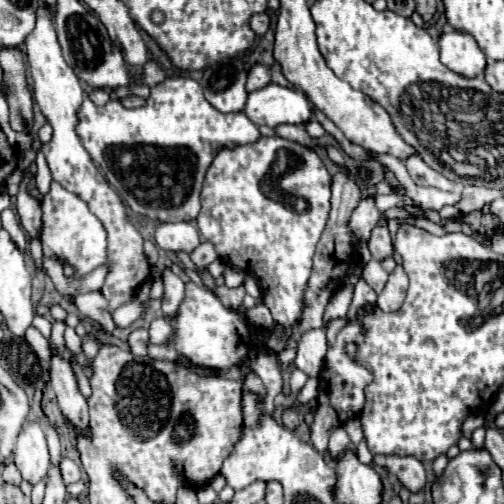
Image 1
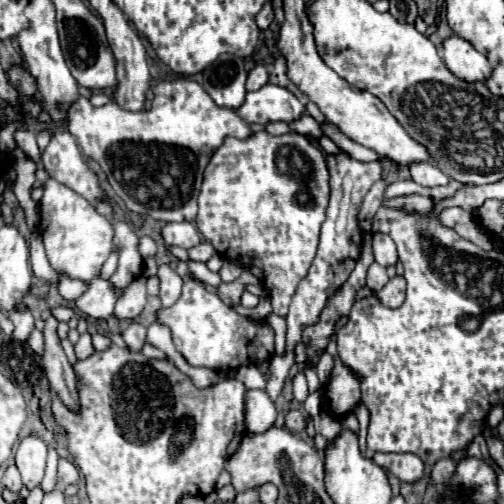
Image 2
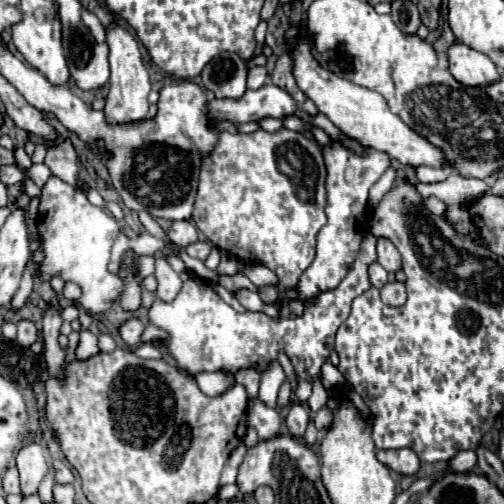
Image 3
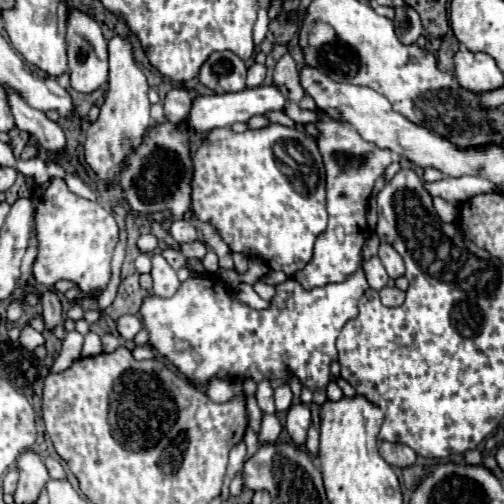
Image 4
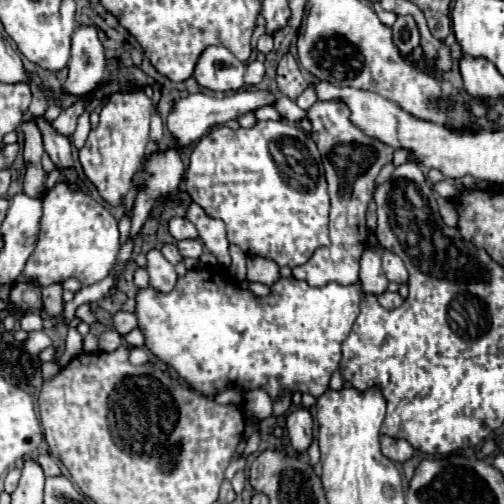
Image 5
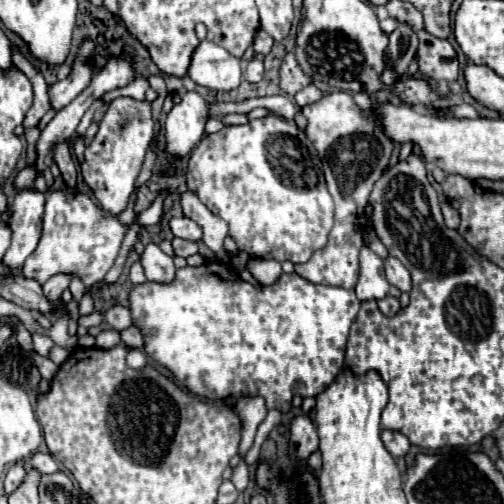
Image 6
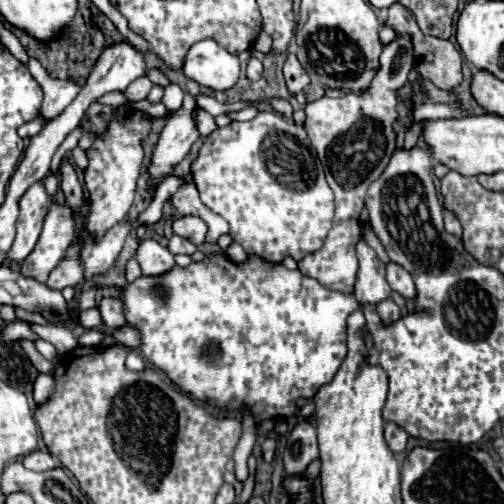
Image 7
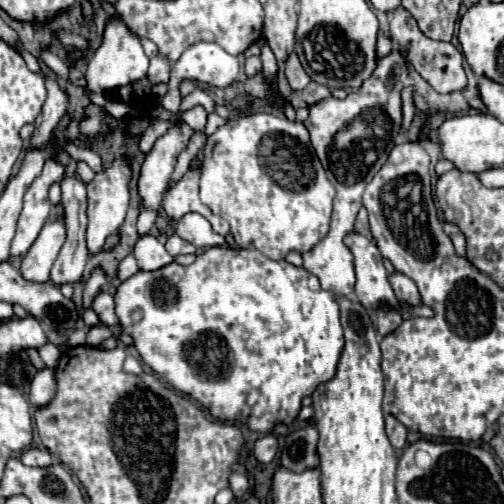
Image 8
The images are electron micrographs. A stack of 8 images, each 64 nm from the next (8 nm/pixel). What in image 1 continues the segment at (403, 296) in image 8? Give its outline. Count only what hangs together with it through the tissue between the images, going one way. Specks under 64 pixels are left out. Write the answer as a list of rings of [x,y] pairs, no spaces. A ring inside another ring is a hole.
[[[376,226],[376,228],[372,230],[370,240],[368,240],[368,248],[370,248],[370,252],[372,252],[372,258],[378,260],[378,262],[382,262],[384,258],[392,256],[392,254],[394,254],[394,246],[392,246],[392,236],[390,236],[388,228]]]

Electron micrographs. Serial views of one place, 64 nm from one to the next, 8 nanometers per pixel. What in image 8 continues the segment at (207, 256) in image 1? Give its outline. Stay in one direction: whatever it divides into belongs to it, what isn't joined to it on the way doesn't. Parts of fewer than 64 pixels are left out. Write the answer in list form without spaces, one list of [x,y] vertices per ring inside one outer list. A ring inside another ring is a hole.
[[[172,234],[170,238],[168,238],[168,242],[166,242],[166,250],[170,252],[170,256],[182,256],[182,254],[194,254],[196,252],[196,248],[194,248],[194,244],[188,244],[186,240],[180,240],[180,236],[176,236],[176,234]]]

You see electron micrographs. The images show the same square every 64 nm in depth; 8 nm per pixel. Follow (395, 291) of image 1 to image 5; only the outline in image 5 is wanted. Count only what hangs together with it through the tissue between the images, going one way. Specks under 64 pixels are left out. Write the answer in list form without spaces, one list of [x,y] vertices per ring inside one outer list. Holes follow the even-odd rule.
[[[384,292],[384,294],[378,296],[378,302],[380,302],[382,308],[386,308],[386,310],[394,310],[394,308],[398,308],[404,300],[402,300],[402,296],[400,296],[398,292]]]

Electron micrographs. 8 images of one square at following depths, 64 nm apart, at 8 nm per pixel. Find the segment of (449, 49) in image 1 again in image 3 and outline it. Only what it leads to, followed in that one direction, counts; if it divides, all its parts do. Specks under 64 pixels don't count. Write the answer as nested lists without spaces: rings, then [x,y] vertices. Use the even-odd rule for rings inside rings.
[[[456,42],[448,50],[450,72],[464,86],[486,88],[500,80],[500,70],[496,64],[482,52],[476,52],[462,42]]]

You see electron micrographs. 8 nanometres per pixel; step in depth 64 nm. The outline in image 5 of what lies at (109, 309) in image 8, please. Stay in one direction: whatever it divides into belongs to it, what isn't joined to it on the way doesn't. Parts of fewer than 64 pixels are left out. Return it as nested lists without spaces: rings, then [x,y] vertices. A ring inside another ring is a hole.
[[[116,312],[114,314],[114,328],[124,336],[124,334],[128,334],[130,330],[134,330],[136,326],[138,326],[138,320],[136,320],[136,316],[132,314],[132,312]]]

